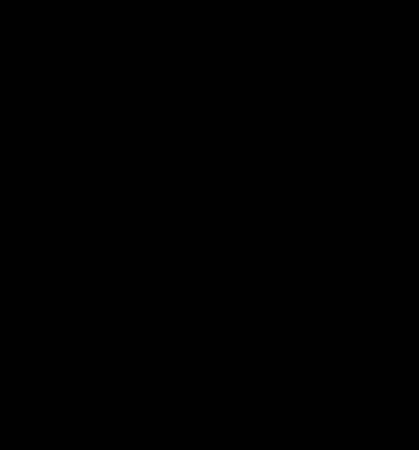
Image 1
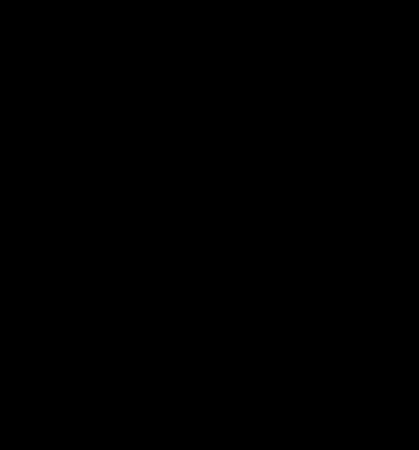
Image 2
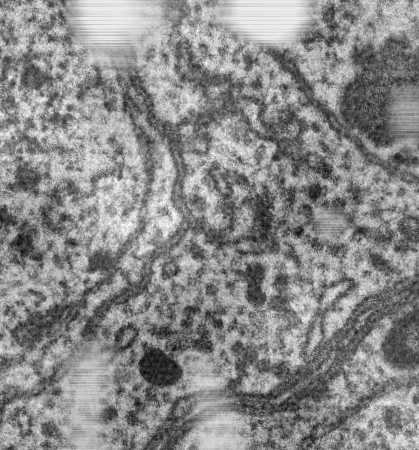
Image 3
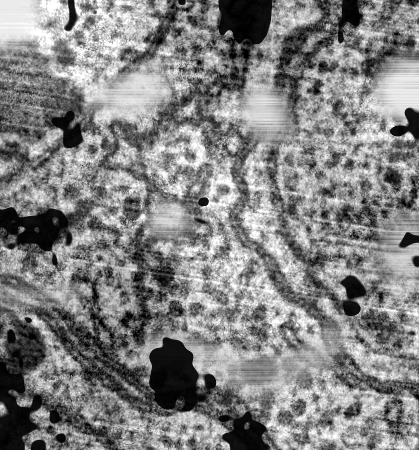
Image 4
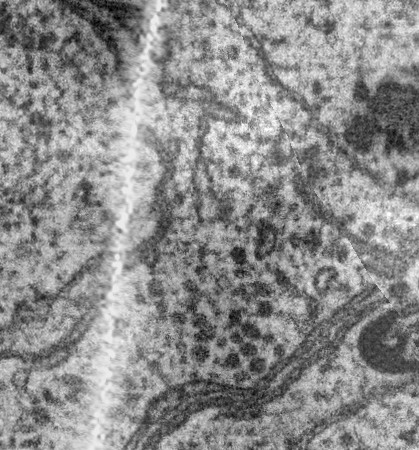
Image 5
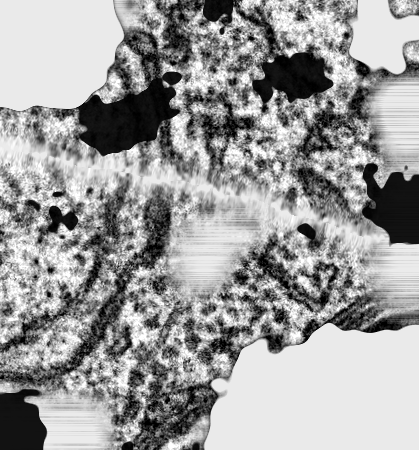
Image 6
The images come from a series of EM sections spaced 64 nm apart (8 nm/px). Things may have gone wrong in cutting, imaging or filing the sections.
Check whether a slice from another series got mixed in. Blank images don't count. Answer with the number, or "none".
none

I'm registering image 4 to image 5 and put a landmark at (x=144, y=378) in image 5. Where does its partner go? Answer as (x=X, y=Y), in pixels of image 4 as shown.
(x=262, y=383)

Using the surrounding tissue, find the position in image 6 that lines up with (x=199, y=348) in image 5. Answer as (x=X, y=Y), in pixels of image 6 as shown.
(x=201, y=351)

